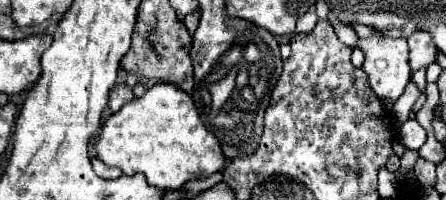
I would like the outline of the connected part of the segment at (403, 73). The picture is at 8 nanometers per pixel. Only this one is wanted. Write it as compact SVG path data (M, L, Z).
M379 32L377 38L359 40L359 48L365 52L363 70L369 76L371 90L377 98L395 104L411 76L407 40L393 40Z

